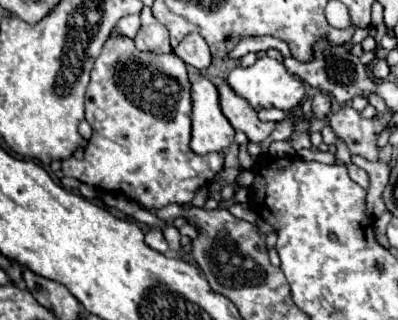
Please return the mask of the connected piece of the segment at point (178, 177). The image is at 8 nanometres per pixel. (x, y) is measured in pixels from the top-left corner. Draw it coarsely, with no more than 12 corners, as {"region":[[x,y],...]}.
{"region":[[108,37],[94,133],[62,173],[144,209],[190,203],[224,153],[190,149],[186,63]]}

